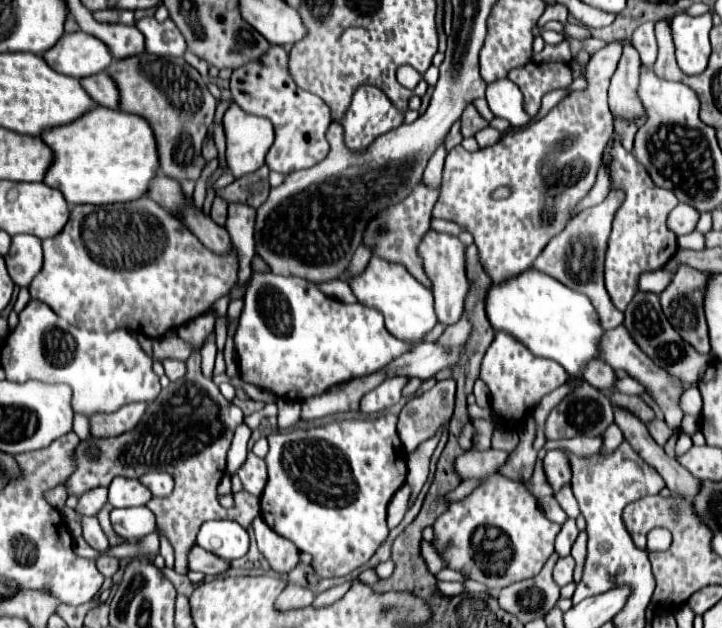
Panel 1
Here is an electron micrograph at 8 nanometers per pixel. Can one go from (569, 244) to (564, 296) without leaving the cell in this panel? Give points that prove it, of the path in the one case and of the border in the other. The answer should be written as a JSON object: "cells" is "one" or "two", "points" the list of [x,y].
{"cells":"two","points":[[533,268],[587,295],[592,305],[596,308],[601,326],[606,331]]}

